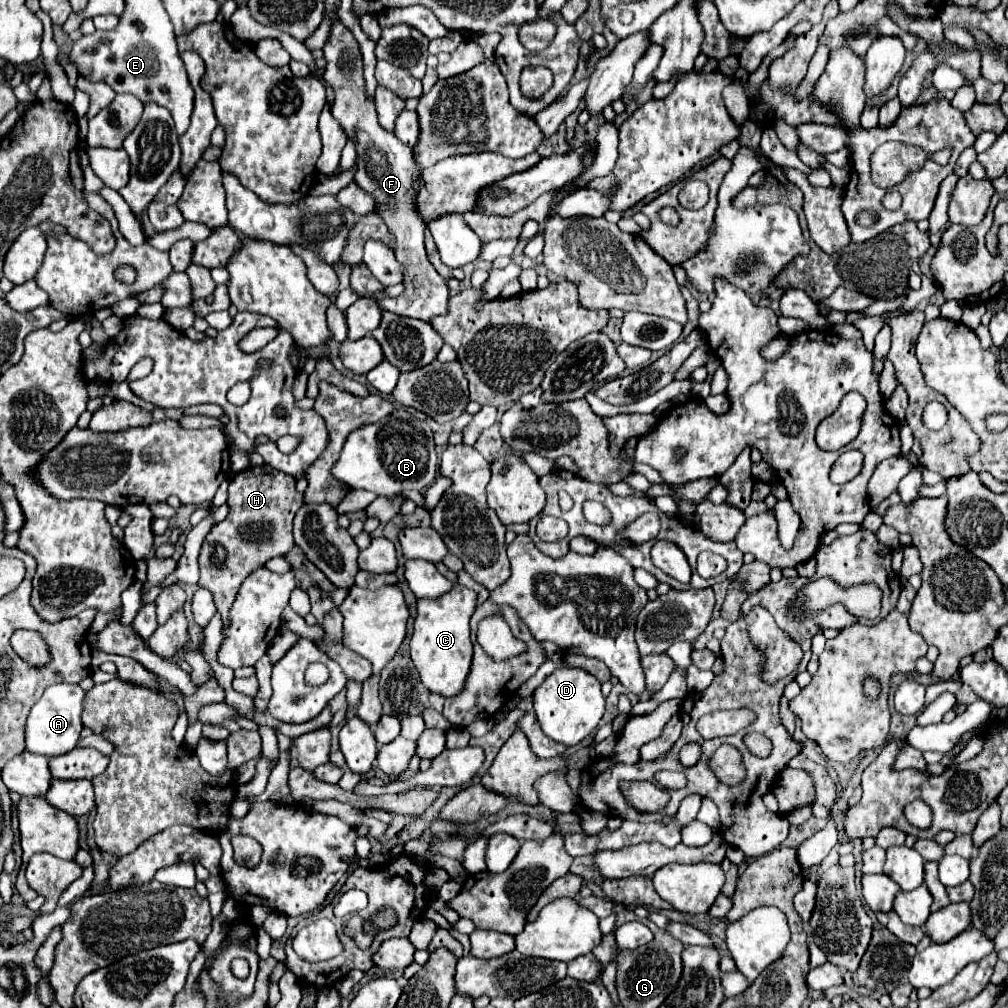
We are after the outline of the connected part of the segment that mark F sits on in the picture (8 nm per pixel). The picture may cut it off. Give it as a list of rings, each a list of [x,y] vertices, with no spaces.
[[[336,8],[328,10],[330,16],[330,38],[324,46],[324,58],[328,62],[324,80],[334,88],[336,100],[332,106],[332,116],[340,122],[340,126],[346,130],[348,136],[358,136],[356,150],[358,150],[358,172],[354,176],[356,184],[366,190],[376,204],[376,212],[386,222],[390,234],[396,238],[394,244],[394,256],[404,268],[404,292],[396,298],[384,298],[380,302],[380,308],[400,314],[408,318],[418,318],[424,322],[430,322],[434,316],[448,314],[448,286],[446,280],[434,270],[430,260],[426,258],[424,250],[424,230],[426,222],[418,212],[416,196],[420,192],[420,178],[422,170],[414,160],[414,150],[406,144],[402,144],[392,132],[386,132],[376,118],[374,102],[366,100],[364,96],[364,78],[362,78],[362,56],[358,50],[358,42],[354,40],[352,32],[344,28],[344,24],[338,18]]]

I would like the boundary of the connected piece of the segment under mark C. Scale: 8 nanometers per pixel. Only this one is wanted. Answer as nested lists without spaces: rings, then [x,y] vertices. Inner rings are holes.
[[[454,584],[450,592],[440,598],[420,598],[416,602],[414,634],[410,640],[410,654],[416,670],[420,672],[422,684],[430,692],[442,696],[454,696],[464,686],[464,680],[472,662],[472,642],[468,620],[476,610],[476,592]]]

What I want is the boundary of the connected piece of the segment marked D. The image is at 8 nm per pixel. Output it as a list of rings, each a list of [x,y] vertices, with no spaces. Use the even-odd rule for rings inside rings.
[[[560,666],[534,690],[534,712],[540,728],[546,736],[566,746],[574,746],[584,740],[598,726],[604,714],[604,696],[600,692],[600,682],[584,668]]]

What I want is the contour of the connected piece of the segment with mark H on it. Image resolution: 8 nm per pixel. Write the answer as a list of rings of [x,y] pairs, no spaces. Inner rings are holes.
[[[268,464],[252,466],[238,472],[228,488],[230,514],[226,520],[212,526],[200,552],[200,582],[214,596],[218,612],[226,618],[234,596],[242,582],[262,568],[274,556],[286,556],[294,548],[292,518],[304,504],[304,494],[296,490],[296,480],[290,474],[278,472]]]

